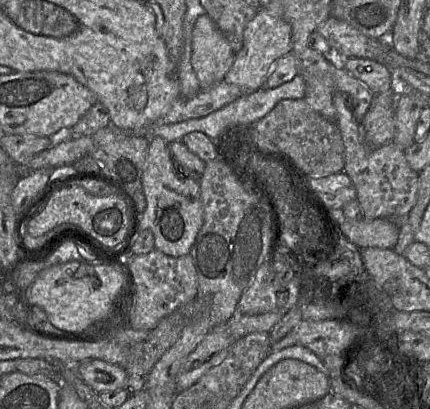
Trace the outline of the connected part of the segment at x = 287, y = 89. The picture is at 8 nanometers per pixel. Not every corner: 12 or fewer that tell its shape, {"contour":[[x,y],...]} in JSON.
{"contour":[[301,74],[260,88],[205,117],[152,129],[170,143],[198,131],[222,149],[227,137],[281,100],[304,98]]}

